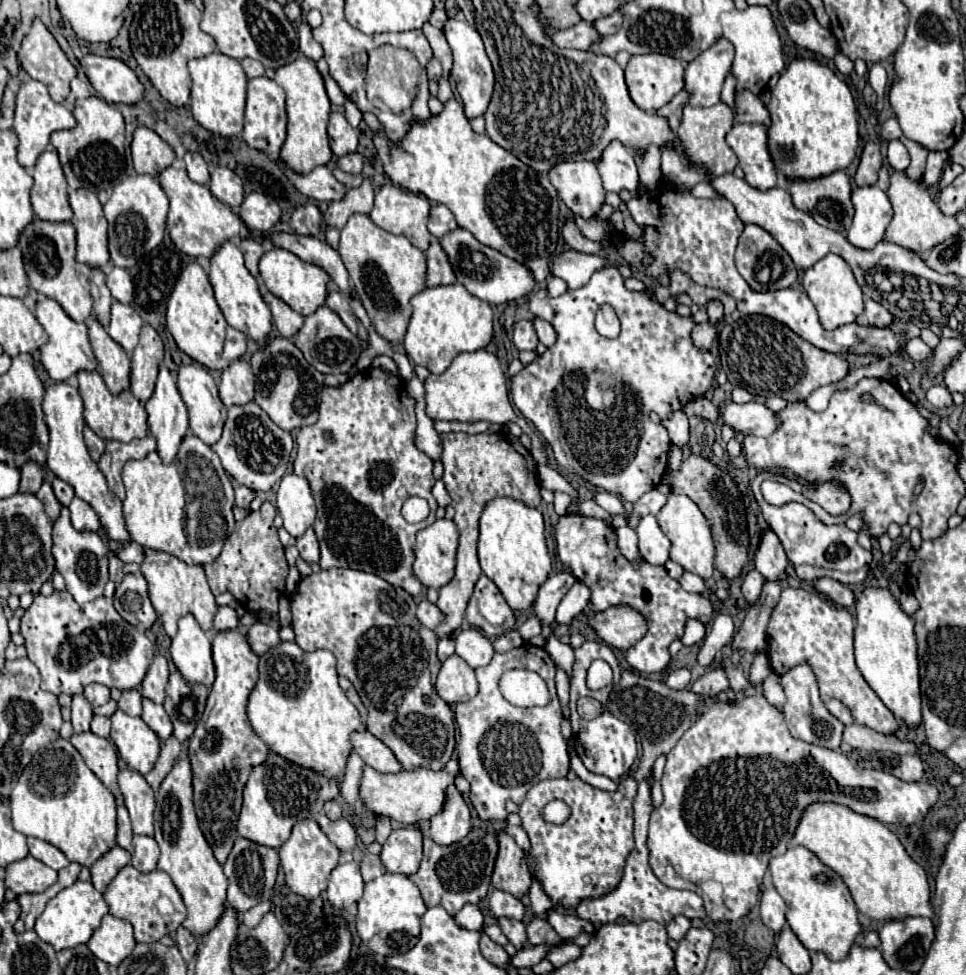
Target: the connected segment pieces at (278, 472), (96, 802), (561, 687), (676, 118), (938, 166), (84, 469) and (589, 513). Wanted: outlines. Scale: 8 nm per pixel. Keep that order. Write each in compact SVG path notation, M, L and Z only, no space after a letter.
M250 401L242 407L234 405L228 409L224 433L220 441L212 445L212 451L218 453L222 467L226 469L228 475L232 475L240 485L246 485L252 491L260 493L270 491L272 485L282 479L290 461L292 445L294 445L292 435L274 425L274 421L270 421L270 417L266 415L266 411L262 411L260 405Z
M56 739L48 747L34 753L30 765L22 771L16 787L10 795L12 825L26 837L38 837L56 845L70 861L84 867L92 867L106 851L116 845L116 803L110 789L86 767L80 753L66 739Z
M558 669L556 671L556 687L558 687L558 697L562 701L562 711L564 711L564 717L568 719L570 717L570 709L568 709L568 691L570 691L570 681L568 681L568 675Z
M682 89L668 105L664 105L662 109L658 109L658 115L666 117L670 121L670 127L676 131L678 125L680 125L680 119L682 119L682 109L686 105L686 99L688 99L688 91Z
M930 153L928 155L928 165L926 165L926 173L924 173L924 181L928 187L932 187L940 181L946 157L948 157L948 153Z
M60 381L60 383L46 387L44 397L42 397L42 411L44 411L44 421L46 421L46 427L50 433L48 457L46 457L46 465L50 467L50 471L56 477L60 477L62 481L70 483L74 487L76 495L94 507L94 511L98 513L100 523L106 529L106 533L110 535L110 539L130 541L130 535L128 535L126 523L124 523L122 501L118 501L114 497L114 493L108 491L104 475L100 473L98 465L92 461L92 457L84 445L84 439L82 439L82 429L84 429L82 397L78 393L78 387L70 385L68 381Z
M594 499L580 501L578 509L580 509L580 513L582 513L582 515L586 515L586 517L596 517L596 519L602 519L602 521L606 521L606 523L612 523L610 513L608 513L608 511L604 511L604 509L594 501Z

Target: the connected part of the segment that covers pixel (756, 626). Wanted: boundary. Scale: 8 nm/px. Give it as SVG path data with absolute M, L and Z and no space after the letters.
M766 581L762 589L762 597L756 603L756 607L748 609L746 619L742 621L742 627L734 635L734 647L746 649L750 653L762 653L766 645L766 625L770 621L770 613L774 605L778 603L778 597L782 593L782 583Z

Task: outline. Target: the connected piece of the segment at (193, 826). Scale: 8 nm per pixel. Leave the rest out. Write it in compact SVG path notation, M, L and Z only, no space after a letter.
M188 759L176 761L172 771L164 777L160 785L154 809L154 839L160 845L158 869L170 875L188 909L188 917L182 925L194 937L206 935L218 923L224 911L228 879L222 873L222 865L214 859L214 853L208 847L196 819L192 803L192 767Z

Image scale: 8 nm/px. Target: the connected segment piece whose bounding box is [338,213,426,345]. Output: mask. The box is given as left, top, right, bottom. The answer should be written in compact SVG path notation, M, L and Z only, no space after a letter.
M354 213L342 227L338 253L348 269L360 303L376 325L376 331L392 345L402 343L412 315L410 299L424 289L426 257L406 237L392 235L372 223L368 215Z

